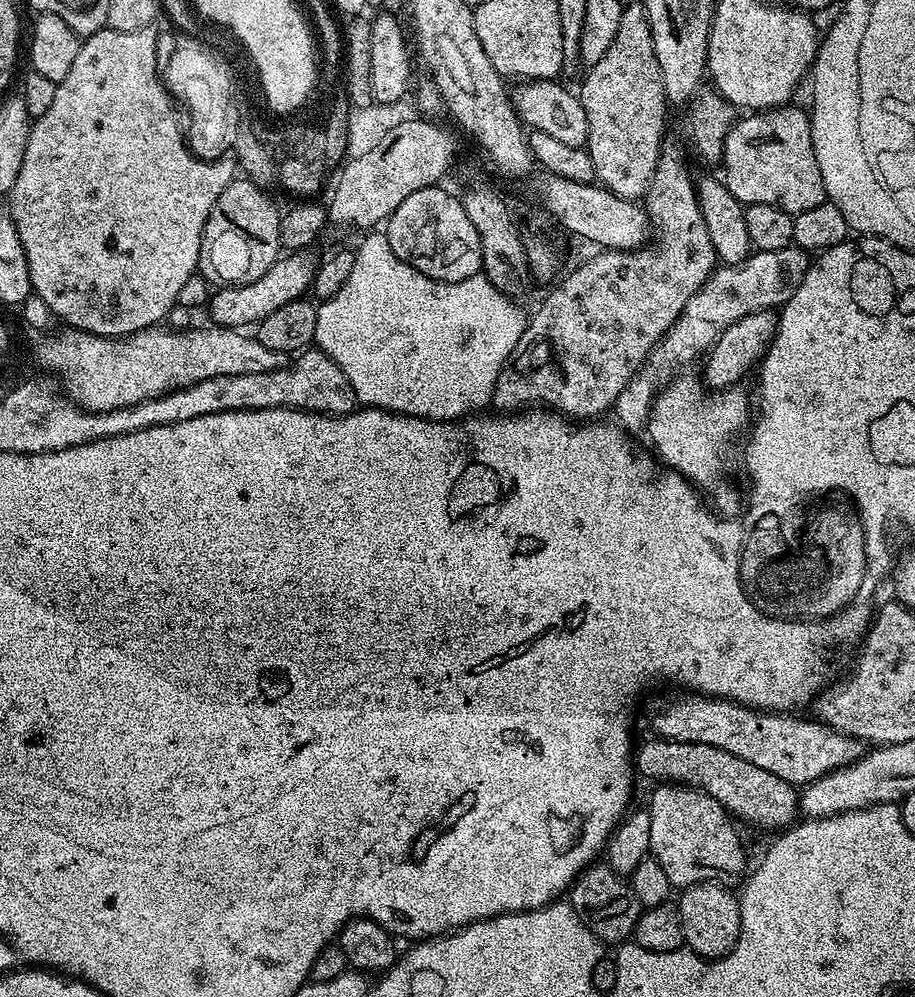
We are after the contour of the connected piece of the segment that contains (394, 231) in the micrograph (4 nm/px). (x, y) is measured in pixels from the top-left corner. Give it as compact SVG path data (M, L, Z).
M444 186L423 188L410 194L410 198L388 217L386 235L390 250L394 250L402 262L414 266L414 270L432 280L447 284L462 282L477 275L484 262L478 230L474 230L474 222L470 222L466 214L463 199L459 195L451 196Z

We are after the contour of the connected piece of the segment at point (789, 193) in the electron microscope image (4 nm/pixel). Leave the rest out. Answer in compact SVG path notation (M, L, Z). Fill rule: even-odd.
M785 106L773 108L755 114L748 114L737 119L729 130L724 140L724 184L738 198L742 205L765 204L781 208L783 212L805 212L814 210L814 206L825 203L824 187L822 186L822 174L818 170L818 162L814 158L814 142L810 134L810 116L807 111L800 108Z

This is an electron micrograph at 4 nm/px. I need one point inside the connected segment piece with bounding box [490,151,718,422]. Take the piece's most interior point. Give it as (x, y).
(589, 339)

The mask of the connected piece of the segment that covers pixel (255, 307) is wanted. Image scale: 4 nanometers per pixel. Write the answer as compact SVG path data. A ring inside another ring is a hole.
M301 250L281 255L274 266L270 266L266 274L262 274L262 278L249 284L217 287L209 295L206 305L206 312L212 315L211 323L221 328L244 330L259 324L262 318L266 318L266 314L274 314L274 310L286 306L286 302L301 299L311 289L312 280L316 277L318 260L312 254L311 251Z

